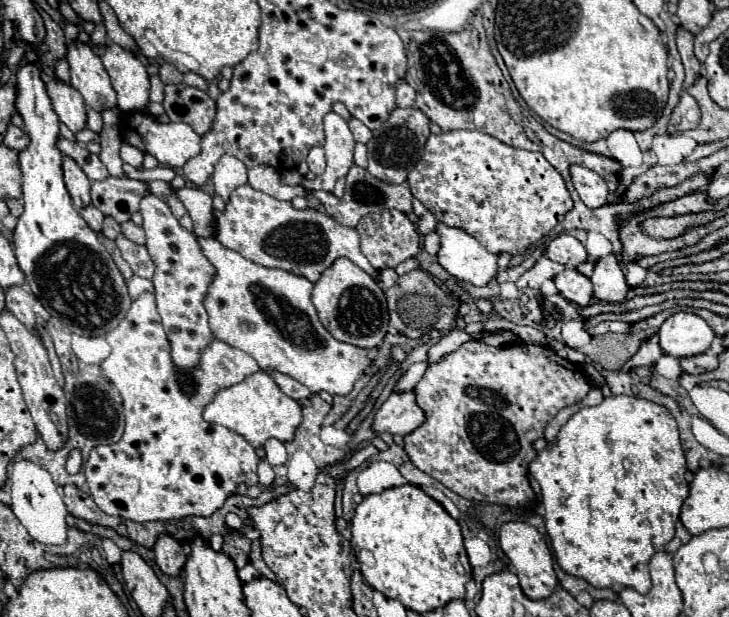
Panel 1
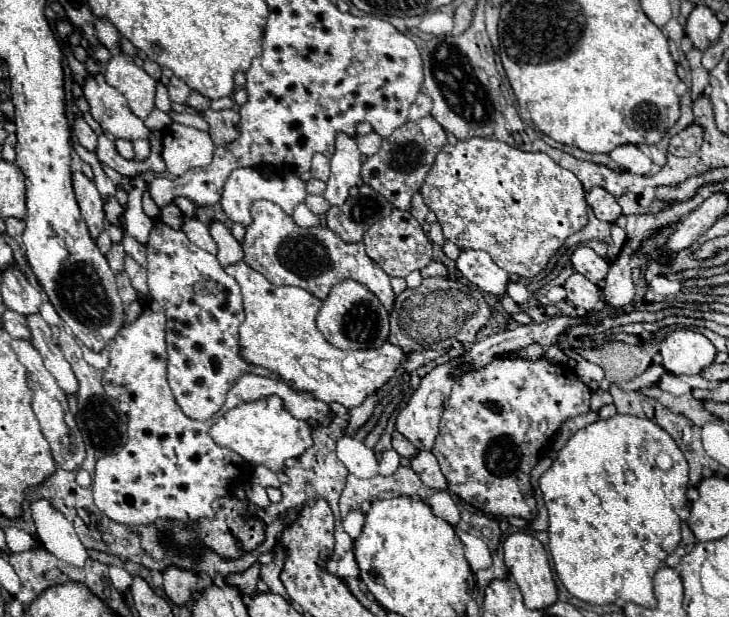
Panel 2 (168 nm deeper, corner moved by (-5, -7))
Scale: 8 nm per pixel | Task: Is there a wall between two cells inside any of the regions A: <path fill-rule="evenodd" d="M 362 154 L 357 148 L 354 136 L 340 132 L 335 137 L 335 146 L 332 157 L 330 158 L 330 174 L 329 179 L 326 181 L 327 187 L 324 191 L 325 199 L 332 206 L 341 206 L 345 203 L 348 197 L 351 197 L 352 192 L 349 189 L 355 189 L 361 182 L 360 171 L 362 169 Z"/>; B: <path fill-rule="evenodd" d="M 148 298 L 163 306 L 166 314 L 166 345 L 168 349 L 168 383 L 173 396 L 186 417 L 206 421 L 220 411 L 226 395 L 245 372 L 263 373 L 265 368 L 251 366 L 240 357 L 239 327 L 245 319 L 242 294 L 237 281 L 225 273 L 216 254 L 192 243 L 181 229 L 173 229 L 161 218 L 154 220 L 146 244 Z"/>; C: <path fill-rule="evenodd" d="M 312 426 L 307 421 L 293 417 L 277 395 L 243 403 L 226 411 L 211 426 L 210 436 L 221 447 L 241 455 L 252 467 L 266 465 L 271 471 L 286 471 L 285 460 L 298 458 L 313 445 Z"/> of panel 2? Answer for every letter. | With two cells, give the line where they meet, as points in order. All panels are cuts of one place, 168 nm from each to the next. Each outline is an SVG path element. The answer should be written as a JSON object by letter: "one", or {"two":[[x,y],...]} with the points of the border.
{"A":"one","B":"one","C":"one"}

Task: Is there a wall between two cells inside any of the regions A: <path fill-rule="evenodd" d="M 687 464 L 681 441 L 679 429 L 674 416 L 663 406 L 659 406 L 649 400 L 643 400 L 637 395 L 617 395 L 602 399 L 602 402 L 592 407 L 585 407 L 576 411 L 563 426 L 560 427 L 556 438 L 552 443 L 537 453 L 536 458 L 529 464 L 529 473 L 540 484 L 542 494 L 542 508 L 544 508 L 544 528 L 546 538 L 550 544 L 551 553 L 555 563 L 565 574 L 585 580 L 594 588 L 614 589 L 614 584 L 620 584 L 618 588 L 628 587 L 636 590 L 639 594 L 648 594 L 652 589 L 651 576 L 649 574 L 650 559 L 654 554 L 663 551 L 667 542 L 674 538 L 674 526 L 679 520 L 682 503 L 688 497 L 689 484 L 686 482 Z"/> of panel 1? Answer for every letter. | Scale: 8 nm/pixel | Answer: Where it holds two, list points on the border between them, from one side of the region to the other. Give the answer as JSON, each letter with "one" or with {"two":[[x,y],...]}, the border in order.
{"A":"one"}

